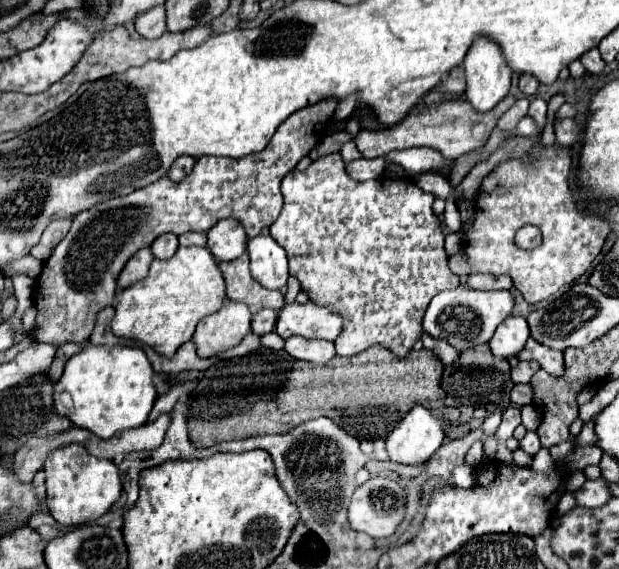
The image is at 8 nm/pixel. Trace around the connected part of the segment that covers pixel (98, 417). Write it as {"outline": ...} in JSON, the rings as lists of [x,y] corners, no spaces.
{"outline":[[[86,344],[66,362],[62,378],[54,384],[54,410],[98,438],[112,438],[122,430],[146,424],[156,402],[152,376],[152,364],[140,348]]]}

